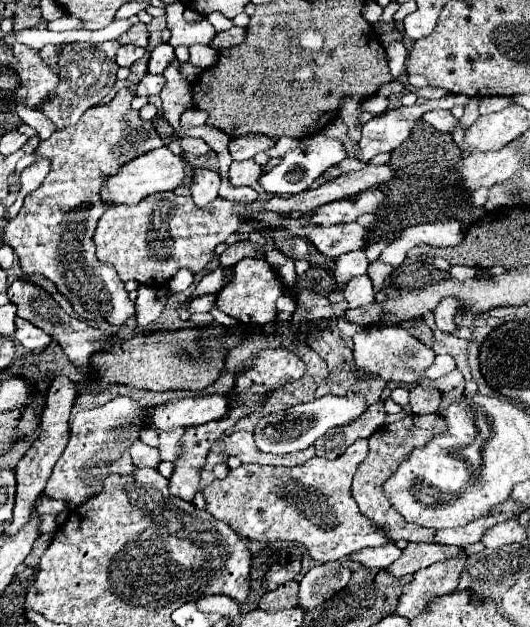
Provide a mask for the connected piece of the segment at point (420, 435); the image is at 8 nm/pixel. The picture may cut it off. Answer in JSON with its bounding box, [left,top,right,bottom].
[351,414,447,542]

